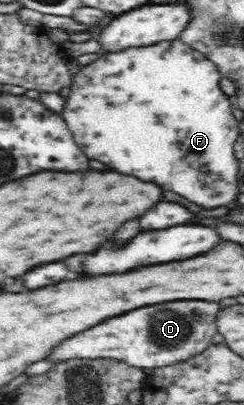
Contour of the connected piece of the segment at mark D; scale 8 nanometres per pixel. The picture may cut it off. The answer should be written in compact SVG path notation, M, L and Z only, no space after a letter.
M193 299L179 301L177 305L127 311L127 315L107 319L99 323L99 327L91 327L91 331L67 339L59 351L47 353L47 359L53 363L63 363L67 359L115 359L142 370L174 365L205 351L212 344L211 337L218 333L218 325L215 325L217 303L197 303L199 301Z

